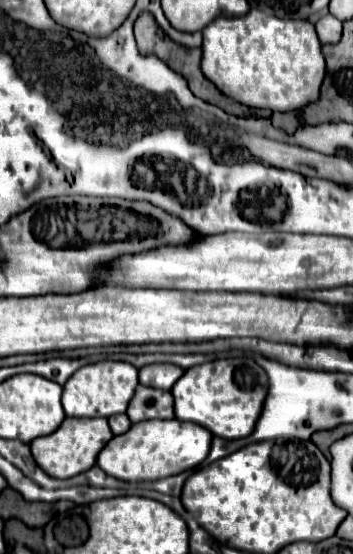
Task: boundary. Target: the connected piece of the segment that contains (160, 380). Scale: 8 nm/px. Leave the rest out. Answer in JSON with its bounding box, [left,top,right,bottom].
[139,364,183,390]

